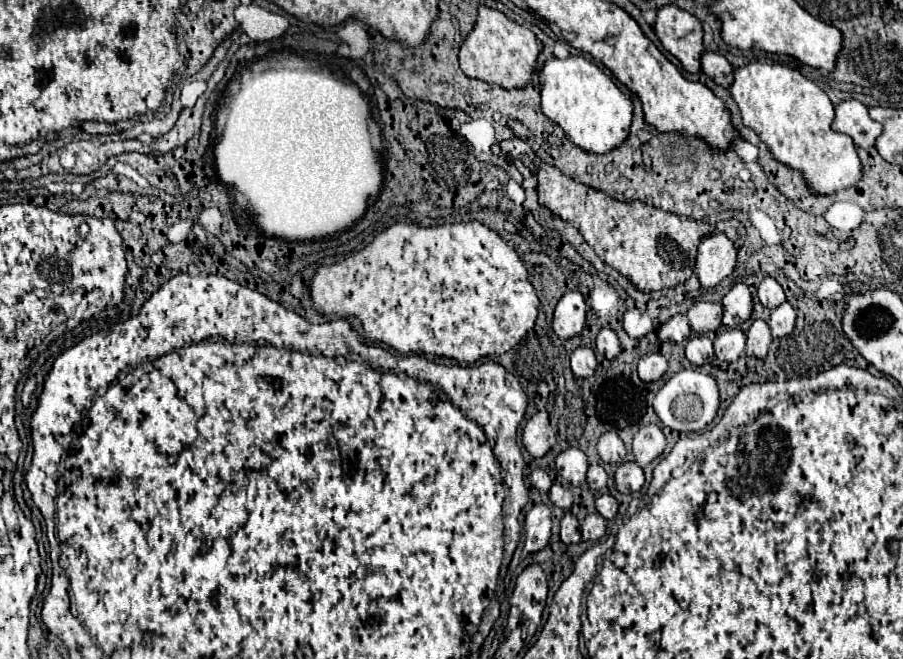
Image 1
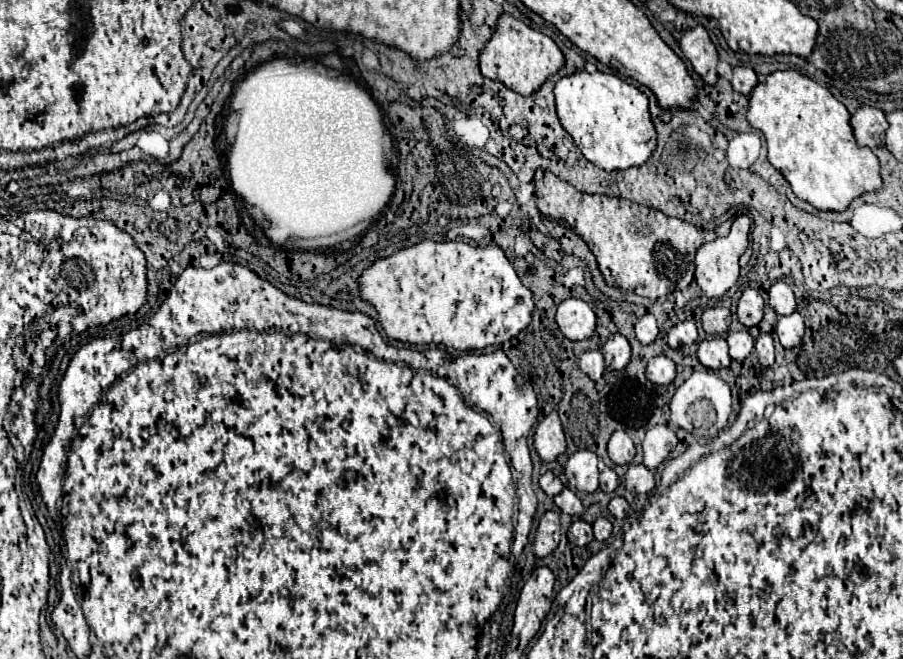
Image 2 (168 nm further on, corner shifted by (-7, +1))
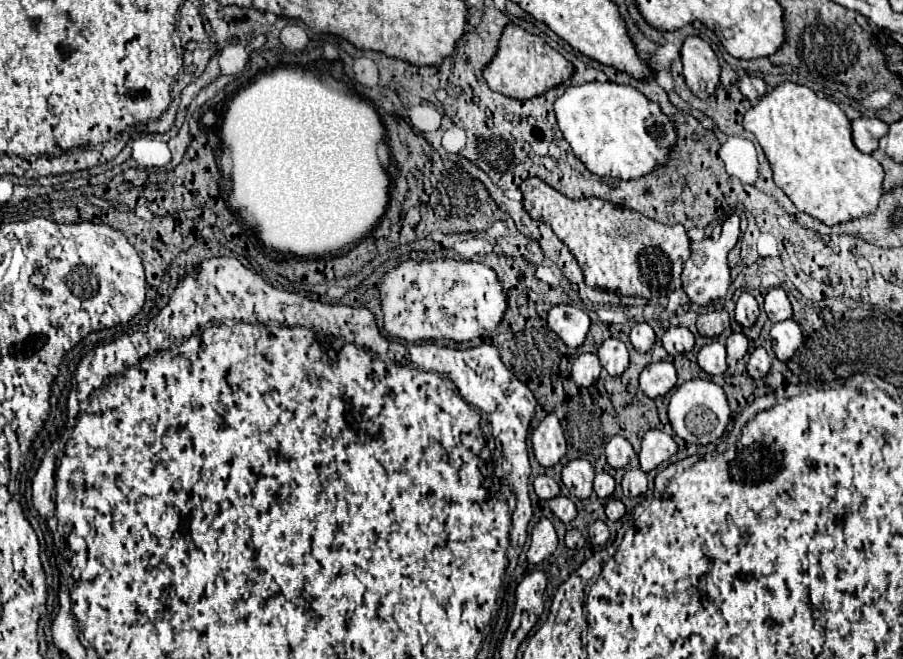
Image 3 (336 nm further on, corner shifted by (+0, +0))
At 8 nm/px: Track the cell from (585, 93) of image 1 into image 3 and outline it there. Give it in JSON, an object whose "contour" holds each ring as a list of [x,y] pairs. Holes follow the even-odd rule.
{"contour":[[[585,82],[569,86],[555,100],[559,130],[571,144],[575,156],[597,176],[617,176],[623,180],[651,172],[667,158],[675,140],[675,128],[657,104],[649,102],[633,86],[615,82]]]}

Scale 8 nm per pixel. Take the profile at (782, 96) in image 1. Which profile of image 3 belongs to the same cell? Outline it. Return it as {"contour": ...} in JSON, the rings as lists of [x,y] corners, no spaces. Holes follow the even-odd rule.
{"contour":[[[783,82],[769,90],[751,110],[747,110],[743,128],[755,134],[771,164],[775,184],[789,196],[799,212],[805,212],[827,226],[875,212],[883,192],[883,168],[877,160],[855,148],[851,140],[851,122],[835,102],[819,98],[807,86]]]}

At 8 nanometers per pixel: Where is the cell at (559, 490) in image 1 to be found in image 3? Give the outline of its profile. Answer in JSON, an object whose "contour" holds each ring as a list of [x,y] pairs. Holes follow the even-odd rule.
{"contour":[[[555,496],[555,498],[551,498],[549,500],[549,508],[565,524],[569,524],[577,516],[577,508],[575,508],[575,504],[567,496]]]}

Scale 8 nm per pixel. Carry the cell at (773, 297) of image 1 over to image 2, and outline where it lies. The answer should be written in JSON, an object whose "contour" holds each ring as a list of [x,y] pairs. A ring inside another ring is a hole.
{"contour":[[[776,281],[768,291],[768,303],[776,315],[792,315],[796,311],[796,299],[788,283]]]}

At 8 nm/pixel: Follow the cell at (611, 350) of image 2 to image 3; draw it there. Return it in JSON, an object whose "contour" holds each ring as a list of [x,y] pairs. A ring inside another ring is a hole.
{"contour":[[[607,338],[601,348],[599,348],[599,360],[601,366],[611,374],[611,376],[619,376],[625,372],[625,368],[629,366],[629,354],[627,354],[627,346],[617,340],[617,338]]]}

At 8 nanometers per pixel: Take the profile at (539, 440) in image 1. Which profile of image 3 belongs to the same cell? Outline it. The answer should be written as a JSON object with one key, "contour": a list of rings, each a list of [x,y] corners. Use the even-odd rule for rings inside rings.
{"contour":[[[547,414],[541,420],[541,424],[531,434],[531,444],[537,462],[545,468],[555,466],[565,456],[567,444],[565,444],[563,428],[555,414]]]}

